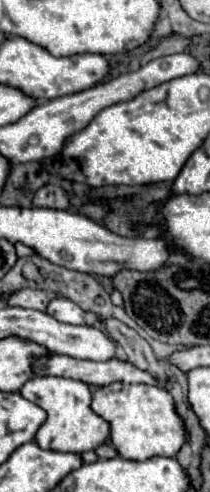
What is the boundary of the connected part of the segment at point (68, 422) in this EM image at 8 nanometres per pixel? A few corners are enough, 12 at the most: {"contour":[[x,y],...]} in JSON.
{"contour":[[33,376],[19,390],[47,420],[43,450],[95,450],[109,424],[85,382]]}

